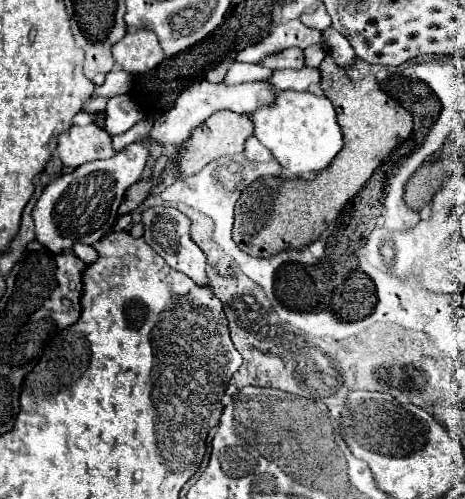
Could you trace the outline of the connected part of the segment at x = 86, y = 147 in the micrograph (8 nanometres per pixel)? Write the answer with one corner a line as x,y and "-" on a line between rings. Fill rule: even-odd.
92,122
86,126
72,126
68,132
58,136
58,156
68,168
92,160
106,160
114,154
110,134

